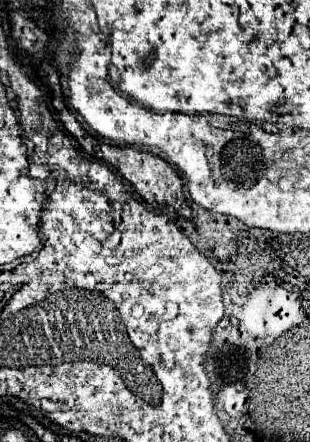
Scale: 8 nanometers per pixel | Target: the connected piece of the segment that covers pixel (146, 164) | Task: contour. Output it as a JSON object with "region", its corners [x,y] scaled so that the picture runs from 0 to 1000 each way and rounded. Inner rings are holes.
{"region":[[[332,324],[326,330],[326,357],[345,362],[358,376],[371,376],[390,398],[403,407],[423,412],[423,421],[442,430],[448,443],[468,448],[468,457],[494,462],[494,466],[519,466],[519,462],[545,462],[565,471],[565,480],[590,493],[616,493],[616,471],[590,443],[590,412],[584,403],[565,394],[565,385],[513,353],[481,348],[481,344],[442,344],[429,335],[390,335],[390,330],[345,330]]]}

